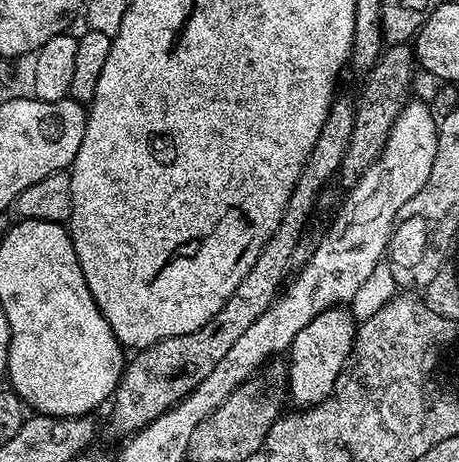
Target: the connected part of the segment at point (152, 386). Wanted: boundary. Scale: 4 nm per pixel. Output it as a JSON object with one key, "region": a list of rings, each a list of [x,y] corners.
{"region":[[[337,98],[322,125],[322,131],[318,133],[314,149],[310,149],[310,157],[306,157],[306,165],[302,165],[302,173],[294,185],[294,193],[290,193],[290,201],[286,205],[278,229],[270,237],[270,241],[262,245],[258,261],[250,265],[250,273],[242,277],[238,289],[234,289],[230,301],[222,305],[218,314],[210,321],[206,321],[206,325],[194,329],[194,333],[166,337],[154,345],[141,347],[133,354],[136,355],[133,359],[131,356],[127,360],[110,403],[110,408],[112,407],[112,416],[108,419],[110,434],[131,437],[146,424],[153,423],[159,415],[176,406],[198,384],[206,381],[206,377],[210,377],[218,361],[222,361],[222,357],[226,357],[226,353],[230,353],[230,348],[238,342],[238,337],[242,337],[242,333],[246,333],[246,329],[250,329],[250,325],[254,325],[254,321],[258,321],[258,317],[262,317],[262,313],[266,313],[266,309],[270,309],[276,302],[281,294],[282,284],[293,270],[292,258],[296,255],[296,246],[300,243],[304,222],[311,215],[312,206],[316,203],[316,194],[331,181],[332,174],[335,176],[339,172],[346,157],[355,120],[356,116],[350,103],[348,107],[346,100]]]}

